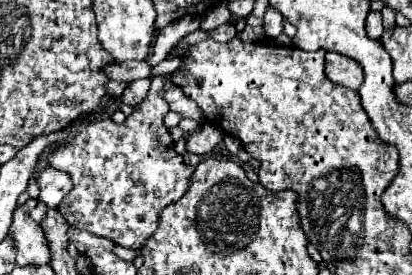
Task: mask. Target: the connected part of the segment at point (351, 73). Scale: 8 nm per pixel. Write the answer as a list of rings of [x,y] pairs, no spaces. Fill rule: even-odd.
[[[326,53],[326,77],[336,85],[342,85],[354,91],[364,81],[362,67],[354,59],[342,57],[340,53]]]

